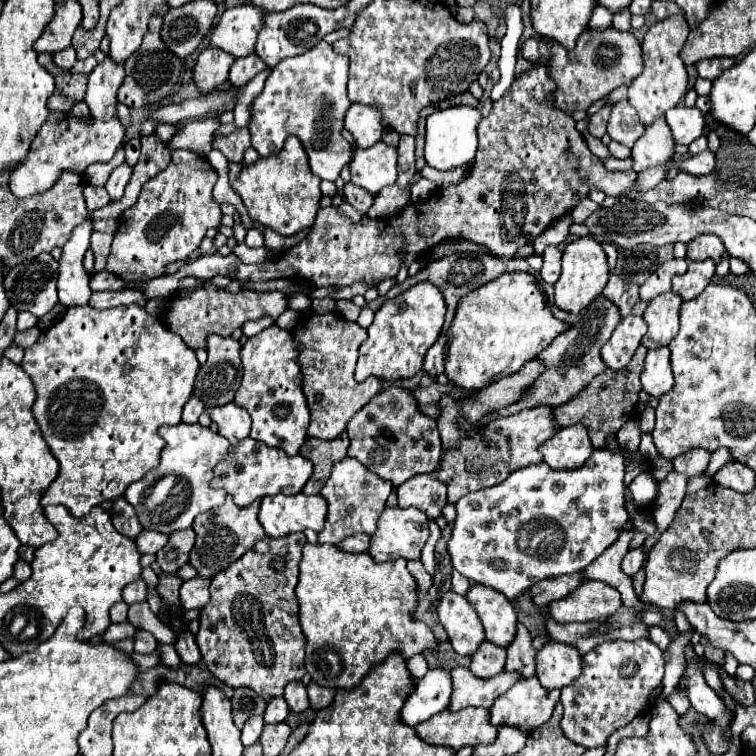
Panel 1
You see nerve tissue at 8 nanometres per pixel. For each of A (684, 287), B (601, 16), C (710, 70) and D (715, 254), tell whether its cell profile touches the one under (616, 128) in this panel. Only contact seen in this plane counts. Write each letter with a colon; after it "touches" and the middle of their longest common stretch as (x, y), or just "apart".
A: apart
B: apart
C: apart
D: apart

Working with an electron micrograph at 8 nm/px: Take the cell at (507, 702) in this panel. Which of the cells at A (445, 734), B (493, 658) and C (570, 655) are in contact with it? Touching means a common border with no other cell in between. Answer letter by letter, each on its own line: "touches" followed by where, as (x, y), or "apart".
A: touches (489, 721)
B: apart
C: touches (544, 686)

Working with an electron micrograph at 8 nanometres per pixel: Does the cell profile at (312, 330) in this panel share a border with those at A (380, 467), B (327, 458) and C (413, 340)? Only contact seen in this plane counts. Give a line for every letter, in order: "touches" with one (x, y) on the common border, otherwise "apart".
A: touches (362, 408)
B: touches (326, 439)
C: touches (356, 362)

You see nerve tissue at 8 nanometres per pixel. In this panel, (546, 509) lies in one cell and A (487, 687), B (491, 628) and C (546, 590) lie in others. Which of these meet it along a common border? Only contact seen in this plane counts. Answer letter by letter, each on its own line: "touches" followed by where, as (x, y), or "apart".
A: apart
B: touches (494, 589)
C: touches (552, 577)

